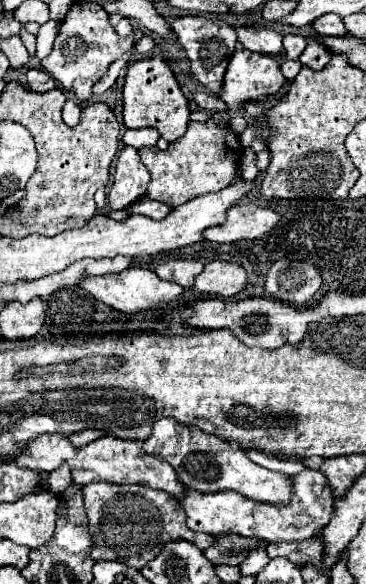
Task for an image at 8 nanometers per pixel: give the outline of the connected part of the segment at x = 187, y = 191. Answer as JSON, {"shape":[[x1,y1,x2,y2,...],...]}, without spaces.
{"shape":[[230,113,210,115,210,119,204,123,190,121,186,135,176,143,170,143,166,151,160,151,158,147,144,147,138,151,142,163,152,175,146,195,160,203,168,203,168,207,174,209,194,195,220,191,234,181,242,151,238,133,230,125]]}

